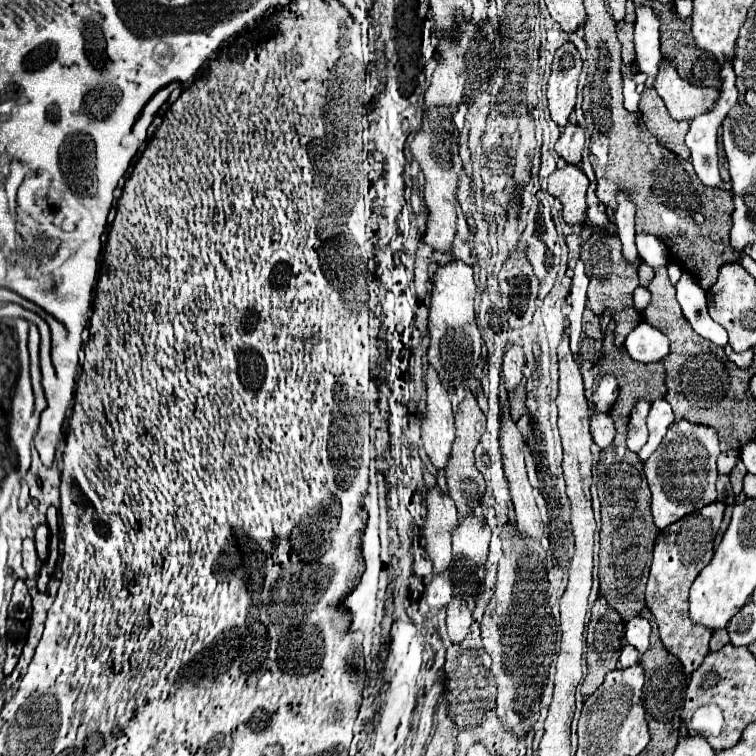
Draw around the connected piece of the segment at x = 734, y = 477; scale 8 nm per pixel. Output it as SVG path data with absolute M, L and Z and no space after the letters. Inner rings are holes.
M738 460L738 464L734 466L734 470L730 472L730 482L732 482L732 490L734 494L738 496L742 492L742 478L746 476L746 468L744 468L744 462Z

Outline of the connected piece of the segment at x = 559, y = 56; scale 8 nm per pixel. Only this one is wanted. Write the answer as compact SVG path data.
M568 42L556 50L552 62L552 74L548 80L548 108L552 120L558 126L566 126L568 116L574 112L580 70L582 70L582 58L574 44Z

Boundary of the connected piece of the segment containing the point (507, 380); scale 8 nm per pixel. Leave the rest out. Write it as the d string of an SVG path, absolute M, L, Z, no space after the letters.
M512 346L506 354L504 354L504 364L502 364L502 386L506 390L514 390L520 380L522 380L522 368L526 364L524 352L520 346Z

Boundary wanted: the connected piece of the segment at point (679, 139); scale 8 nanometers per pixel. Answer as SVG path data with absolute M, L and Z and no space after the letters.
M644 88L642 100L640 100L640 114L642 114L646 128L658 138L658 142L662 146L666 146L668 150L672 150L680 158L690 156L690 152L684 144L684 136L688 132L688 122L674 120L668 114L662 98L656 94L654 88Z

